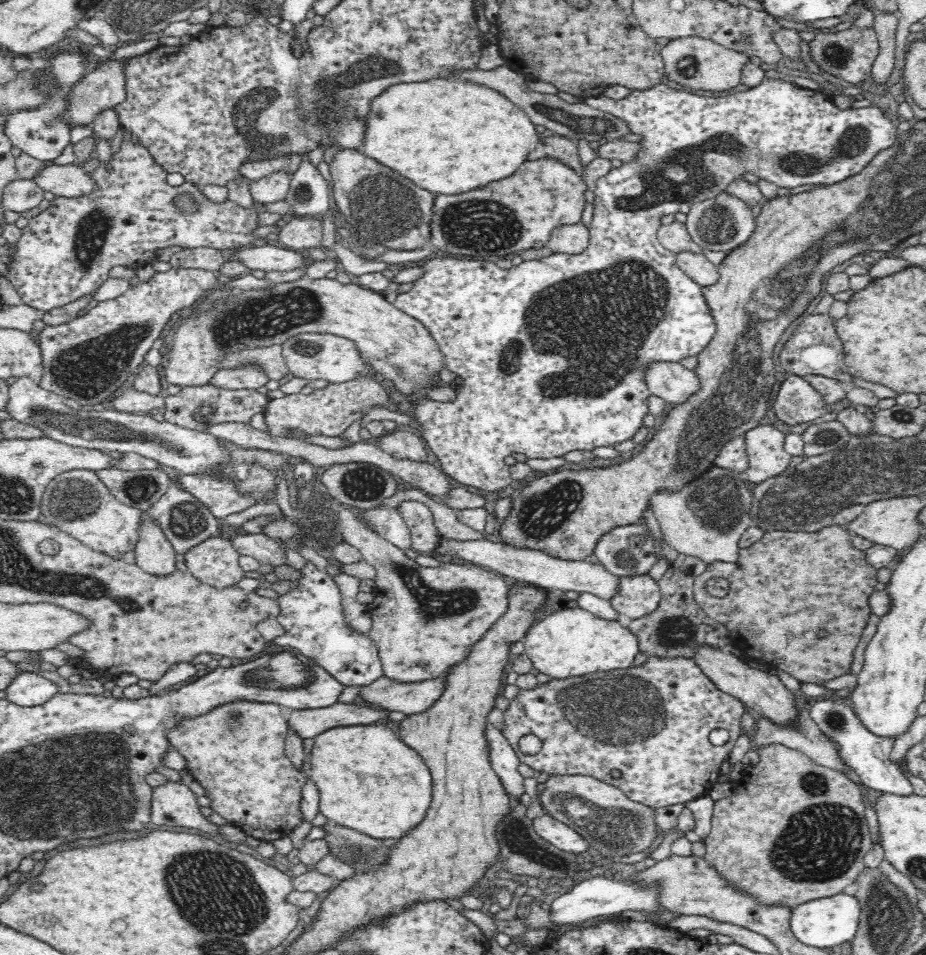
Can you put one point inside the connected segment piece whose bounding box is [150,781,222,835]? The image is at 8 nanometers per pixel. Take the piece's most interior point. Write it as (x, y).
(174, 804)

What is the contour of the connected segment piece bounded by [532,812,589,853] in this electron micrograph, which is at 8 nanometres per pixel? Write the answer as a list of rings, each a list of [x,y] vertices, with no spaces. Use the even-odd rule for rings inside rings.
[[[549,812],[534,818],[532,826],[540,838],[564,852],[581,853],[589,848],[585,839],[573,827],[555,819]]]

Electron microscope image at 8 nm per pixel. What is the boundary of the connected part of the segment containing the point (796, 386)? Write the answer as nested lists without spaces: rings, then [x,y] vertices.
[[[791,373],[782,382],[773,408],[778,419],[791,427],[819,421],[824,405],[822,395],[803,376]]]

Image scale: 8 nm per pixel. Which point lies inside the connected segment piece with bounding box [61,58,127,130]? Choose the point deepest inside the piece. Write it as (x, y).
(101, 88)

